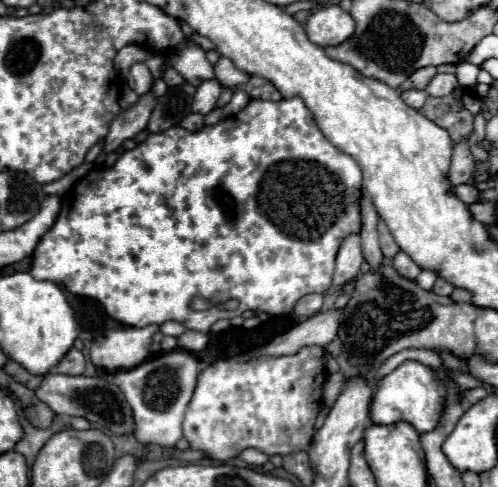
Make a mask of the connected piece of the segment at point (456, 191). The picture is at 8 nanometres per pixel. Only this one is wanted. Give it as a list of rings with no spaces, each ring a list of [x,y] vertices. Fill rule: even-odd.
[[[460,184],[460,186],[452,186],[450,194],[454,194],[456,198],[460,198],[464,204],[472,204],[478,196],[478,190],[470,184]]]

